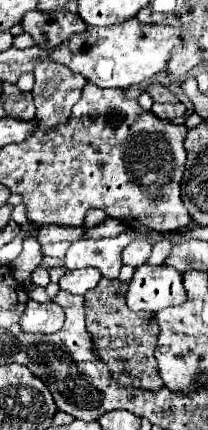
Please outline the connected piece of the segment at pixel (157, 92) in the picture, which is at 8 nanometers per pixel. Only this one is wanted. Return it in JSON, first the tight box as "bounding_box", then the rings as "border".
{"bounding_box":[145,83,179,103],"border":[[[151,83],[145,91],[147,91],[147,95],[151,95],[151,99],[155,103],[175,103],[175,101],[179,101],[167,87],[163,87],[159,83]]]}

